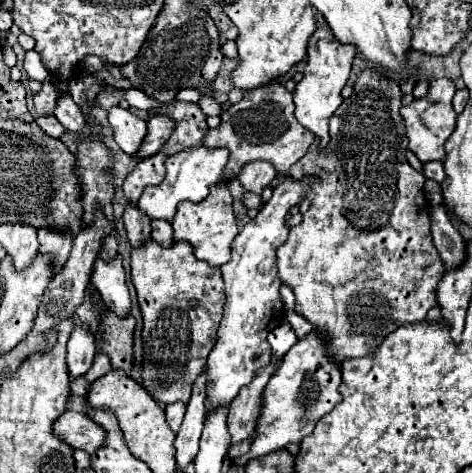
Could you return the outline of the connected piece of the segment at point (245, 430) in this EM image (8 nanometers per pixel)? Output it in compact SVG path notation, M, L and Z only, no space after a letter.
M272 359L272 363L268 367L260 369L260 373L256 373L256 377L252 379L250 385L240 389L240 393L228 407L226 425L228 425L230 437L232 437L231 446L252 437L254 427L256 427L256 413L260 413L260 397L262 397L262 391L266 387L268 379L274 375L274 371L276 371L276 361Z

